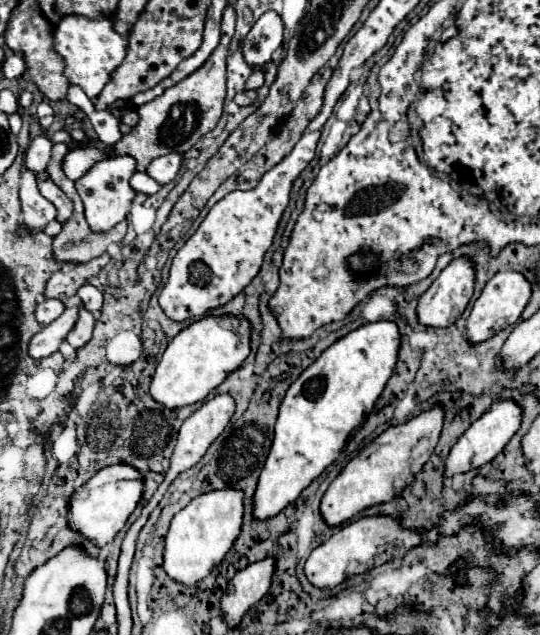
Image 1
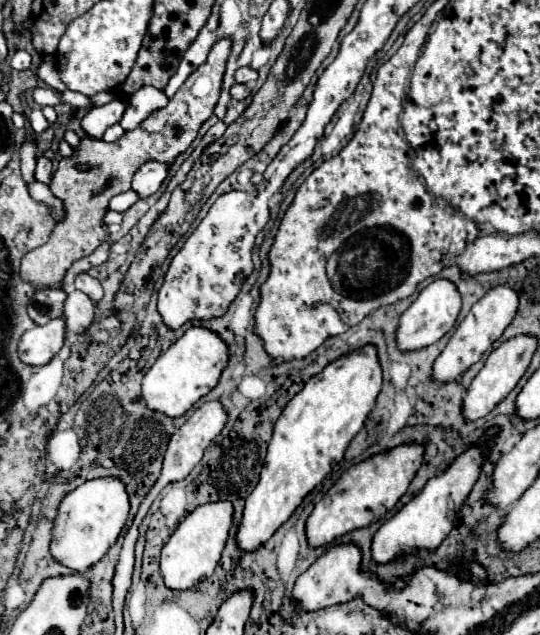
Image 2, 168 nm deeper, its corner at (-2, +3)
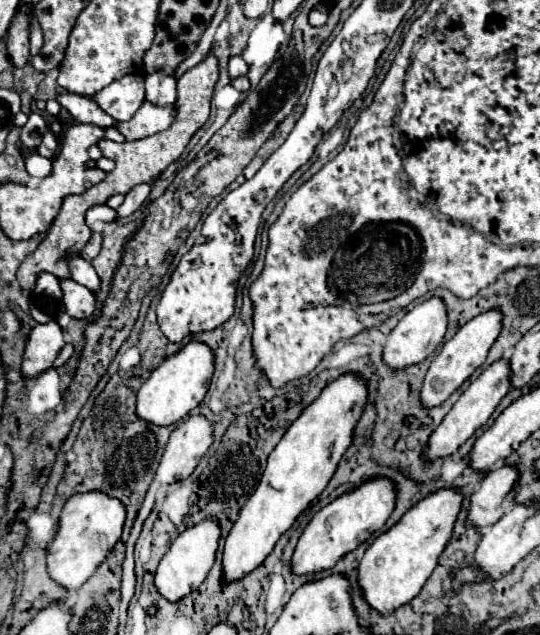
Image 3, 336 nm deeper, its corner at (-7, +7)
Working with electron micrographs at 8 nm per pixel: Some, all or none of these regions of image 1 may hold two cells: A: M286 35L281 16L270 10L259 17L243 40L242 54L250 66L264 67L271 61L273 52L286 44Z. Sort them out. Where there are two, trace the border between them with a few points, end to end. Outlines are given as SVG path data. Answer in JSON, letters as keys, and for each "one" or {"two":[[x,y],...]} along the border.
{"A":"one"}

